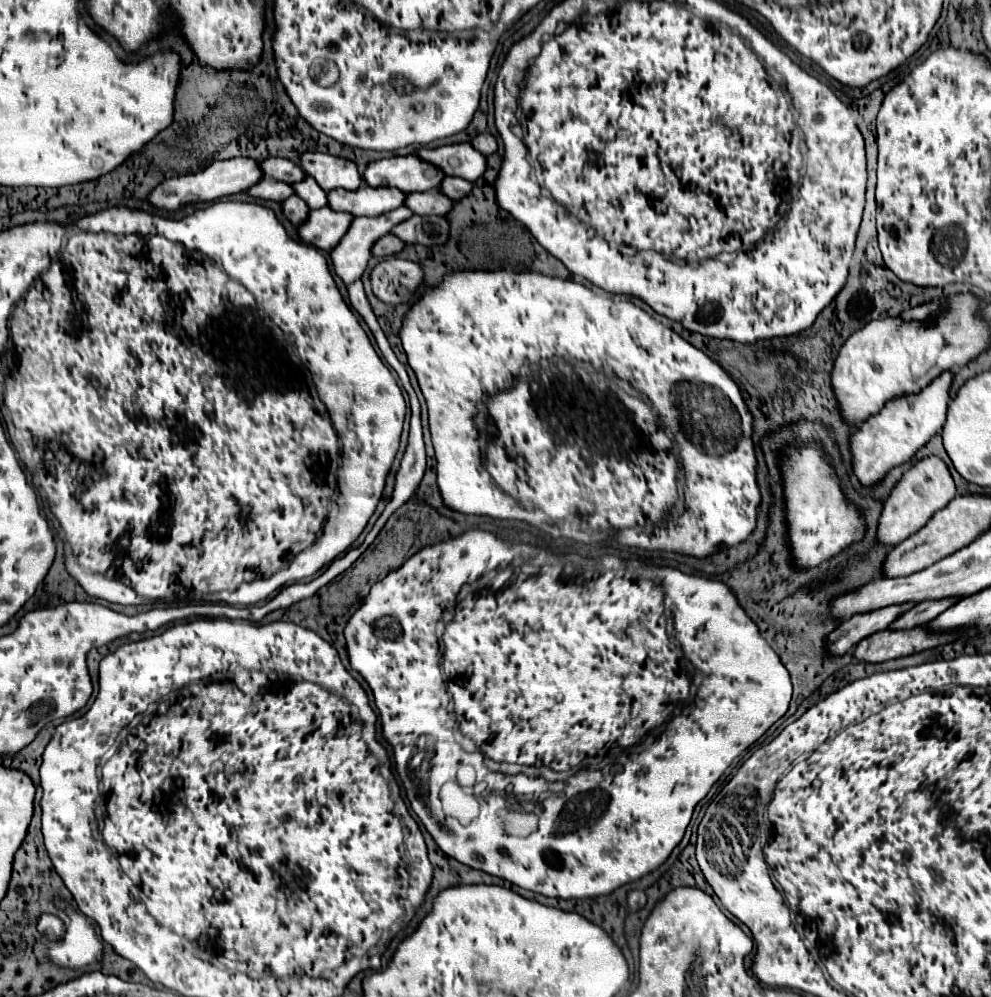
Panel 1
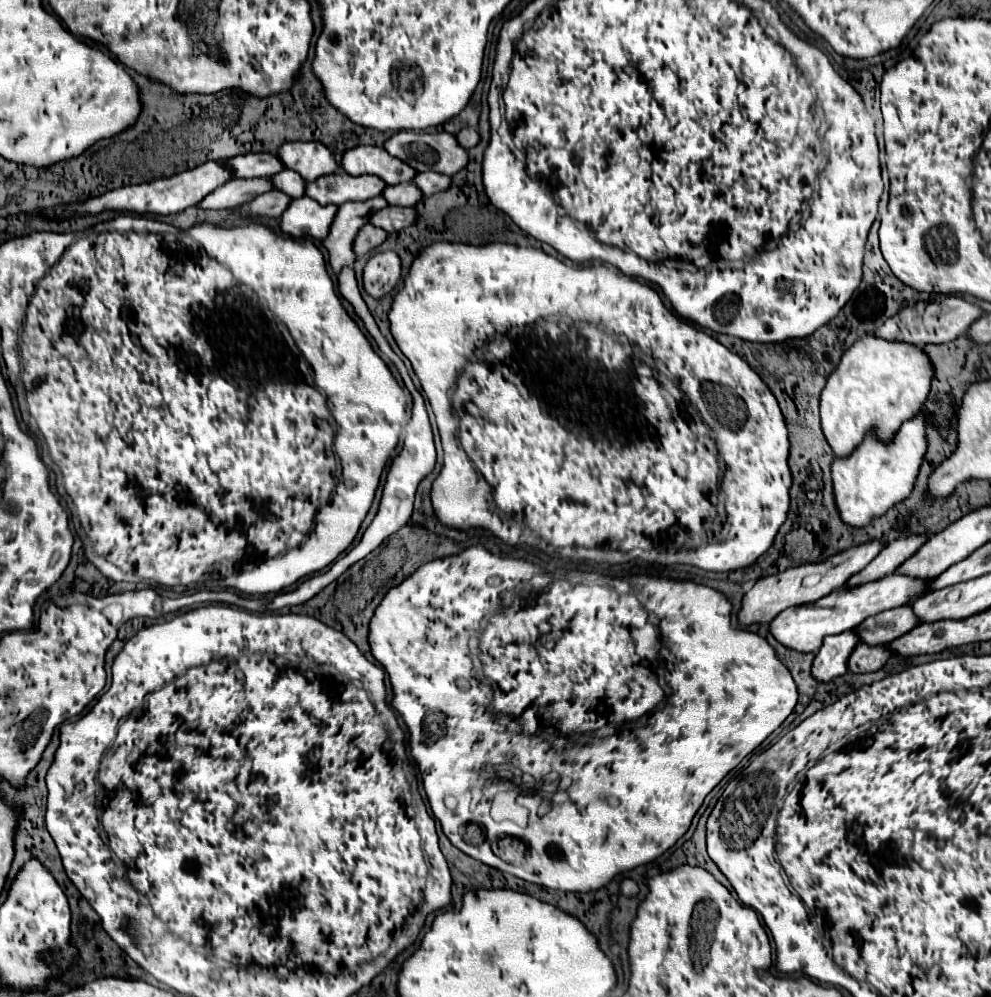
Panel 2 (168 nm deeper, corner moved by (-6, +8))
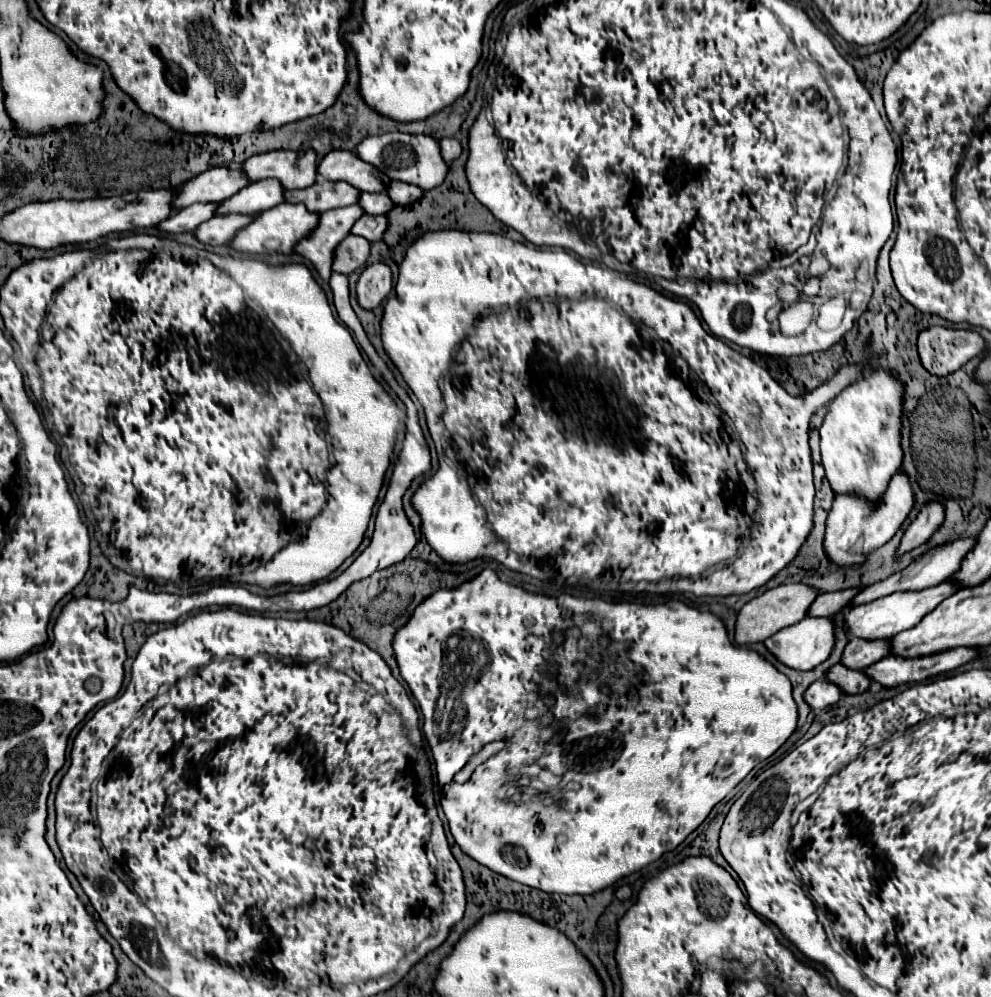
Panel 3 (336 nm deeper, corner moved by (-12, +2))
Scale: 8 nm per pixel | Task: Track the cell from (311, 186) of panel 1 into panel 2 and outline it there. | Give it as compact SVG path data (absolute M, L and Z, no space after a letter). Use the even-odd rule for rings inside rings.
M284 169L284 171L280 171L278 175L272 175L272 177L270 177L270 183L272 183L274 189L290 195L292 199L304 195L304 185L306 185L306 181L304 181L298 173L294 173L294 171L290 171L290 169Z

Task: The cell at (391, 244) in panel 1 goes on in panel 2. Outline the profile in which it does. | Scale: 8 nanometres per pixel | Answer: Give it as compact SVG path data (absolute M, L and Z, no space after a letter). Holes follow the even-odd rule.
M372 225L362 227L362 231L358 231L358 235L354 239L354 255L362 257L362 255L374 251L384 239L386 239L386 231L380 231L378 227L372 227Z

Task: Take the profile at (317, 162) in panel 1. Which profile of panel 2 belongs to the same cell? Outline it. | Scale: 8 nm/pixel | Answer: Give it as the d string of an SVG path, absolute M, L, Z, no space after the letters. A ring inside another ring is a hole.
M318 141L284 143L284 147L278 147L276 157L286 169L300 173L304 181L314 181L320 175L330 175L340 167L336 157Z

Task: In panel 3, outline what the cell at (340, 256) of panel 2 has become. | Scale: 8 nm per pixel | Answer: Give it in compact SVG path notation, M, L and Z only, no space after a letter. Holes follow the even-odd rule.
M350 205L344 209L330 209L330 213L320 213L320 223L316 231L296 245L296 253L310 259L324 281L332 275L332 263L336 247L344 237L350 235L352 225L364 215L360 205Z

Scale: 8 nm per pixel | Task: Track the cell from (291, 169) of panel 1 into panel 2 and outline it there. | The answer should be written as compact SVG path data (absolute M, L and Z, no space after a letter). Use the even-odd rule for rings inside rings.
M250 153L230 157L222 163L232 177L236 179L254 179L254 177L272 177L274 173L282 171L282 163L276 155L270 153Z

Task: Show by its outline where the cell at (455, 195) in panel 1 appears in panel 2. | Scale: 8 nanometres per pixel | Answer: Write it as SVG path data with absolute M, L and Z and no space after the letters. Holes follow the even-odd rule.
M426 171L426 173L418 173L414 177L414 185L422 191L424 197L428 197L428 195L440 193L446 187L450 187L450 177L440 175L440 173L434 173L434 171Z

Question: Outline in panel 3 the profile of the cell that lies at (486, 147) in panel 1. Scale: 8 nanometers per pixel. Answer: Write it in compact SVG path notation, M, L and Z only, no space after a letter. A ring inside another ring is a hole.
M442 139L440 141L442 145L442 153L444 153L444 159L450 163L454 159L458 159L462 155L462 145L458 139Z

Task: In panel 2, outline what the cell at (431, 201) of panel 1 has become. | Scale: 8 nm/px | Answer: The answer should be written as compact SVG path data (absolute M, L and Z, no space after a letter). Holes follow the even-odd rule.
M402 183L402 185L388 185L382 191L382 197L388 201L388 205L402 205L402 207L414 207L420 199L422 193L414 183Z

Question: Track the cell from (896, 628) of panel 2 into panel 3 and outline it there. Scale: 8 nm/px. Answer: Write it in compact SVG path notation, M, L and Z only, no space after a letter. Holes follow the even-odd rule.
M850 639L844 653L842 653L842 663L850 669L866 669L872 663L880 661L882 657L888 657L892 651L892 639Z

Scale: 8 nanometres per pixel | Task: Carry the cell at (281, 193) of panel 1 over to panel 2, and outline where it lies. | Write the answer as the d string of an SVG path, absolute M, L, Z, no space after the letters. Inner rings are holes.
M230 179L226 185L216 187L210 195L206 195L198 207L200 209L228 209L240 203L248 203L260 193L270 191L272 185L268 179Z

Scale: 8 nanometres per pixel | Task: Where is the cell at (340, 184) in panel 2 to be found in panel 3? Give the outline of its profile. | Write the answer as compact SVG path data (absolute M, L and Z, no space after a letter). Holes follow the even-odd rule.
M318 177L318 181L312 187L300 189L300 191L288 191L288 203L304 203L308 211L324 213L336 207L354 205L360 201L362 191L348 185L346 181L328 181Z

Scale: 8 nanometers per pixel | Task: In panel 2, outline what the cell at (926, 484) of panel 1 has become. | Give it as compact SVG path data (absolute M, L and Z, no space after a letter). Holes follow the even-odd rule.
M892 529L882 543L864 543L864 545L858 545L858 547L848 549L844 553L832 555L832 557L820 561L820 563L806 563L806 565L790 567L782 573L758 579L754 583L754 587L750 591L746 591L744 597L742 597L742 607L738 611L738 623L740 625L756 625L756 623L768 625L778 613L782 613L788 607L818 601L822 595L828 595L830 591L842 587L846 583L846 579L850 579L854 573L862 571L884 549L886 541L890 541L890 537L894 541L894 537L898 537L898 533L900 531Z

